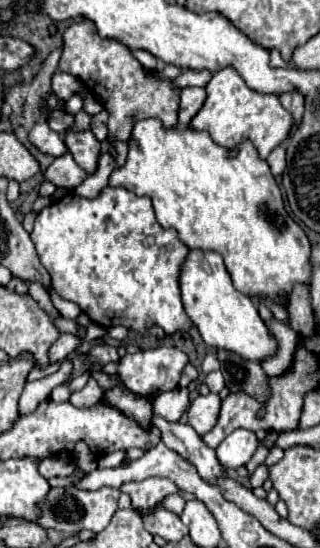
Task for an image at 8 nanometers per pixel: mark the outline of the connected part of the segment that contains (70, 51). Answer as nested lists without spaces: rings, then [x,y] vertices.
[[[80,20],[68,26],[62,34],[64,50],[58,64],[60,72],[68,72],[84,82],[92,94],[96,94],[110,114],[108,138],[126,142],[132,138],[132,128],[136,120],[156,118],[164,128],[174,128],[178,124],[178,96],[180,90],[172,88],[170,80],[160,80],[156,72],[148,72],[126,48],[124,44],[100,38],[96,26],[90,20]]]

